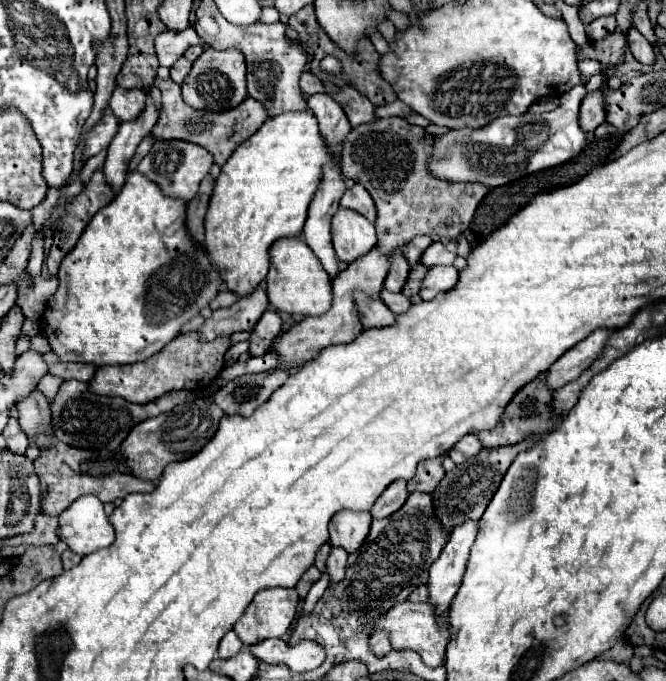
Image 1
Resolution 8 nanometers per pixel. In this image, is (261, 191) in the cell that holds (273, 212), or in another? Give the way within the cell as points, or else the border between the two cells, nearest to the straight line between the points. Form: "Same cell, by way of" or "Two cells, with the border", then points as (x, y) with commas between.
Same cell, by way of (269, 202)

